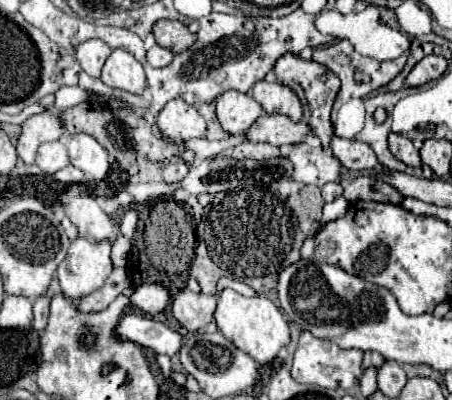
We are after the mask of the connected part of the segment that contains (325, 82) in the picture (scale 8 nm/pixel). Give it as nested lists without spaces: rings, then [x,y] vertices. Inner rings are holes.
[[[293,53],[281,55],[275,61],[275,65],[273,65],[273,73],[277,77],[277,83],[287,85],[293,91],[295,91],[295,81],[299,83],[299,87],[305,93],[305,113],[303,113],[303,121],[309,125],[309,129],[313,131],[313,135],[317,135],[321,139],[321,147],[323,149],[329,149],[329,143],[331,143],[331,137],[333,137],[333,127],[331,127],[331,121],[329,121],[329,113],[331,113],[335,95],[339,91],[337,75],[333,71],[325,69],[325,65],[319,65],[315,61],[305,61],[301,57],[293,55]]]

